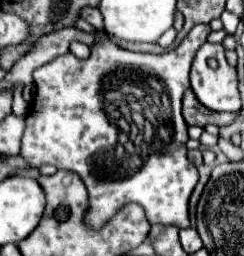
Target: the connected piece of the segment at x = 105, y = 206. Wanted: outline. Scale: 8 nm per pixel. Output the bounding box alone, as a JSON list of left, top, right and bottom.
[20,24,210,228]

